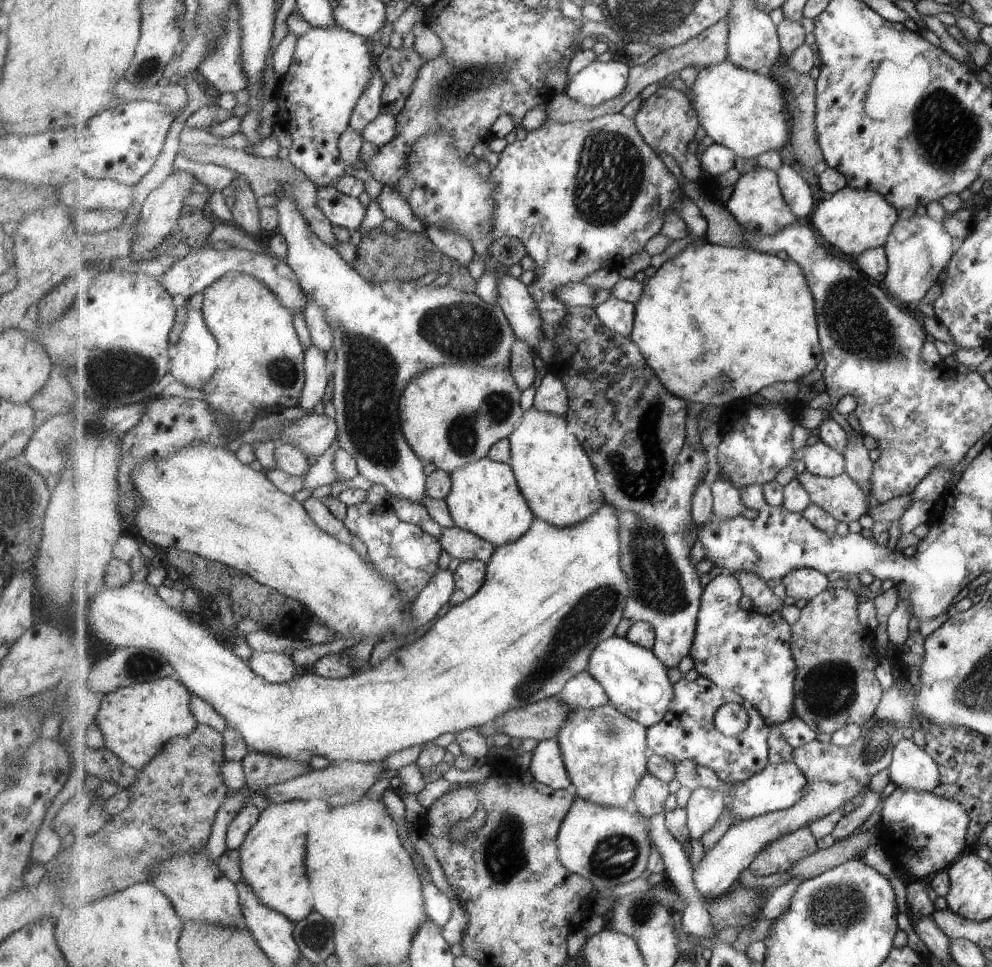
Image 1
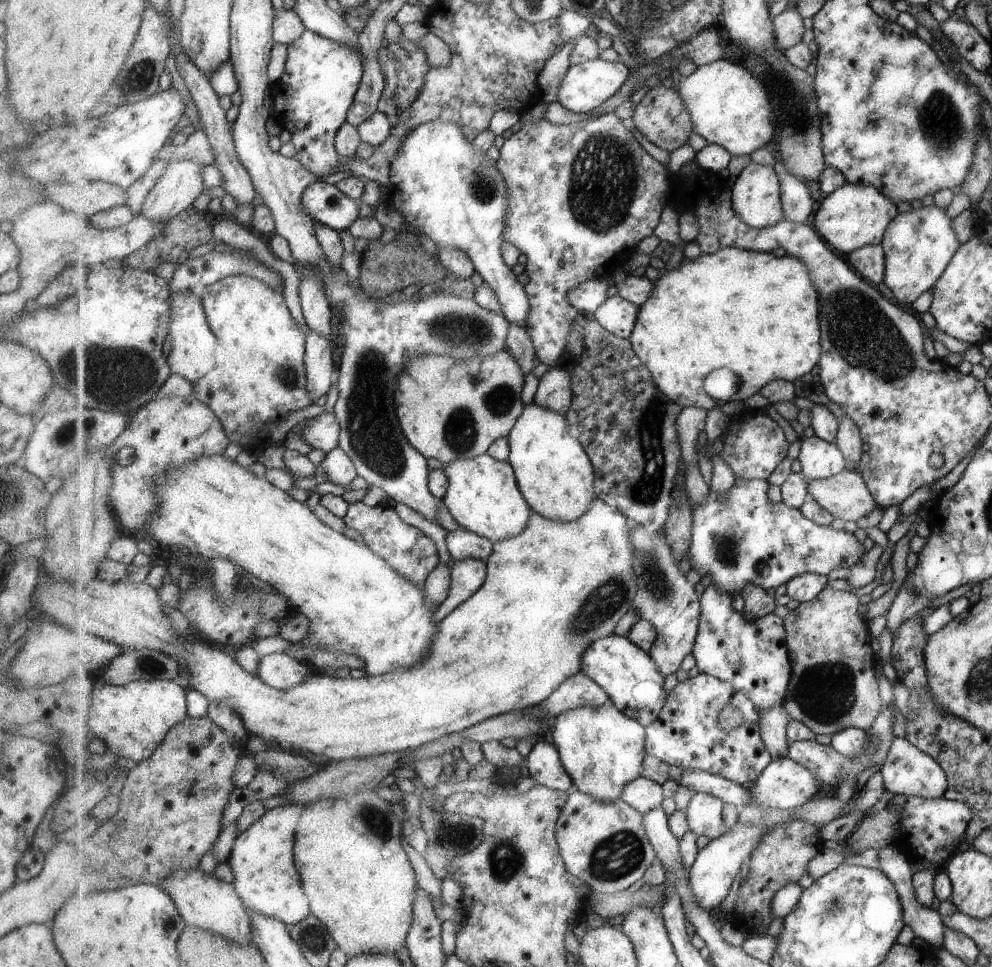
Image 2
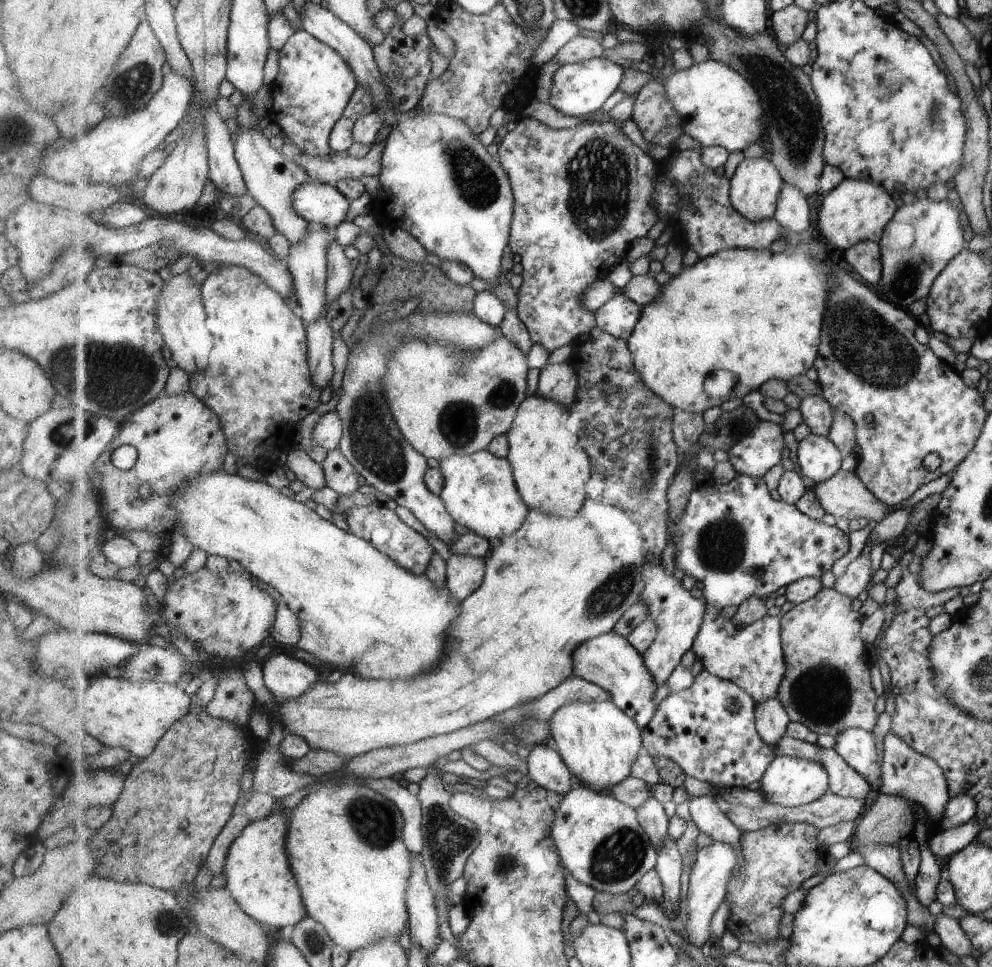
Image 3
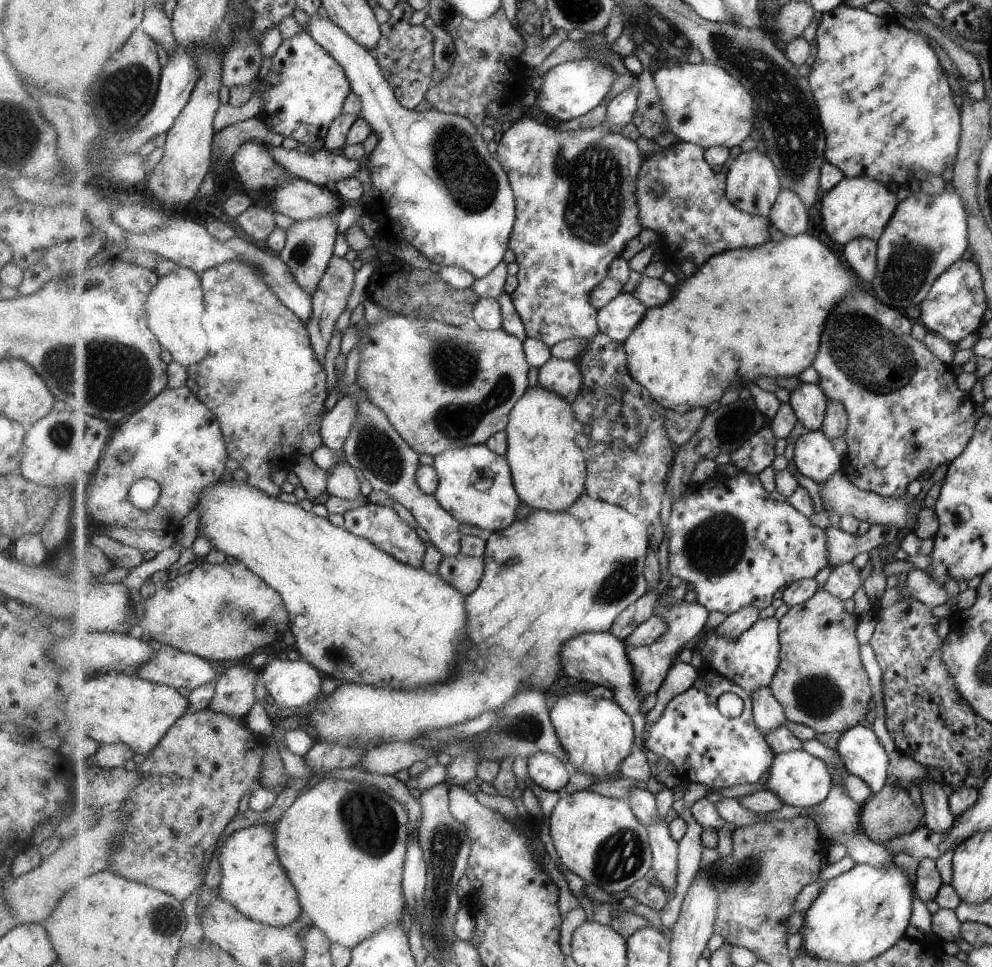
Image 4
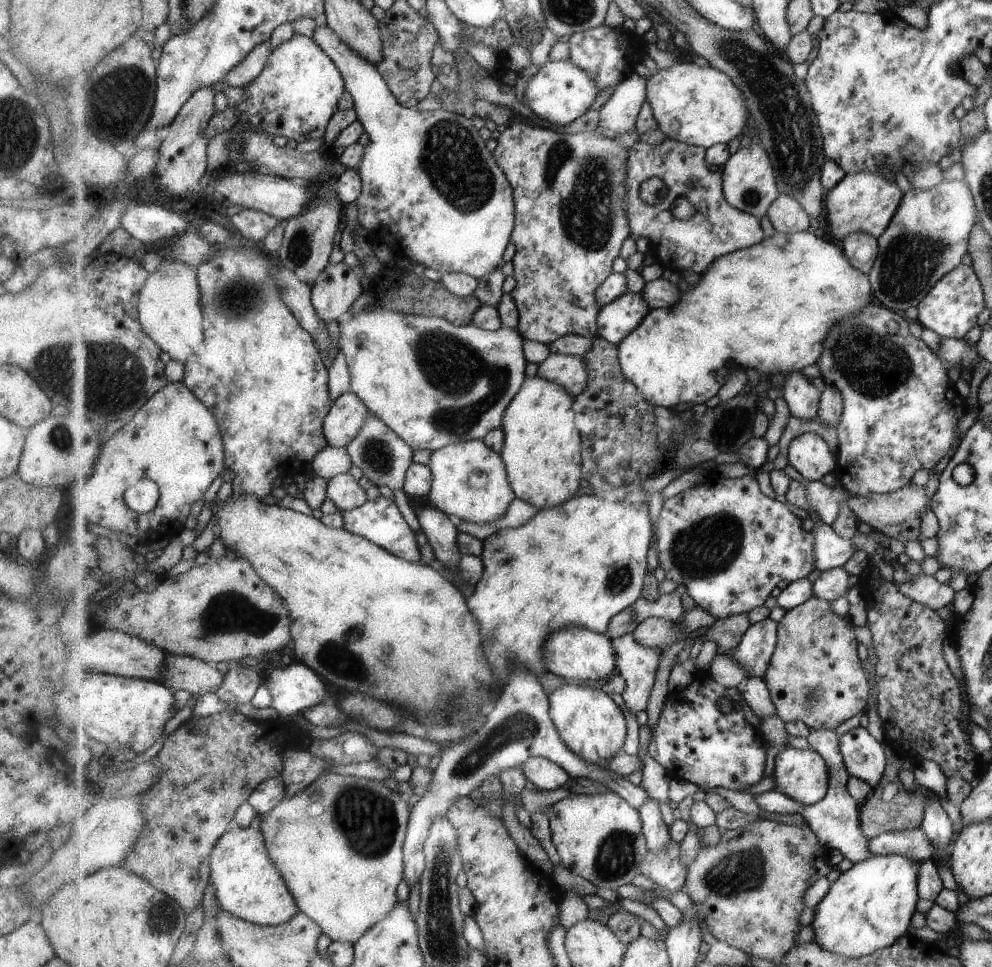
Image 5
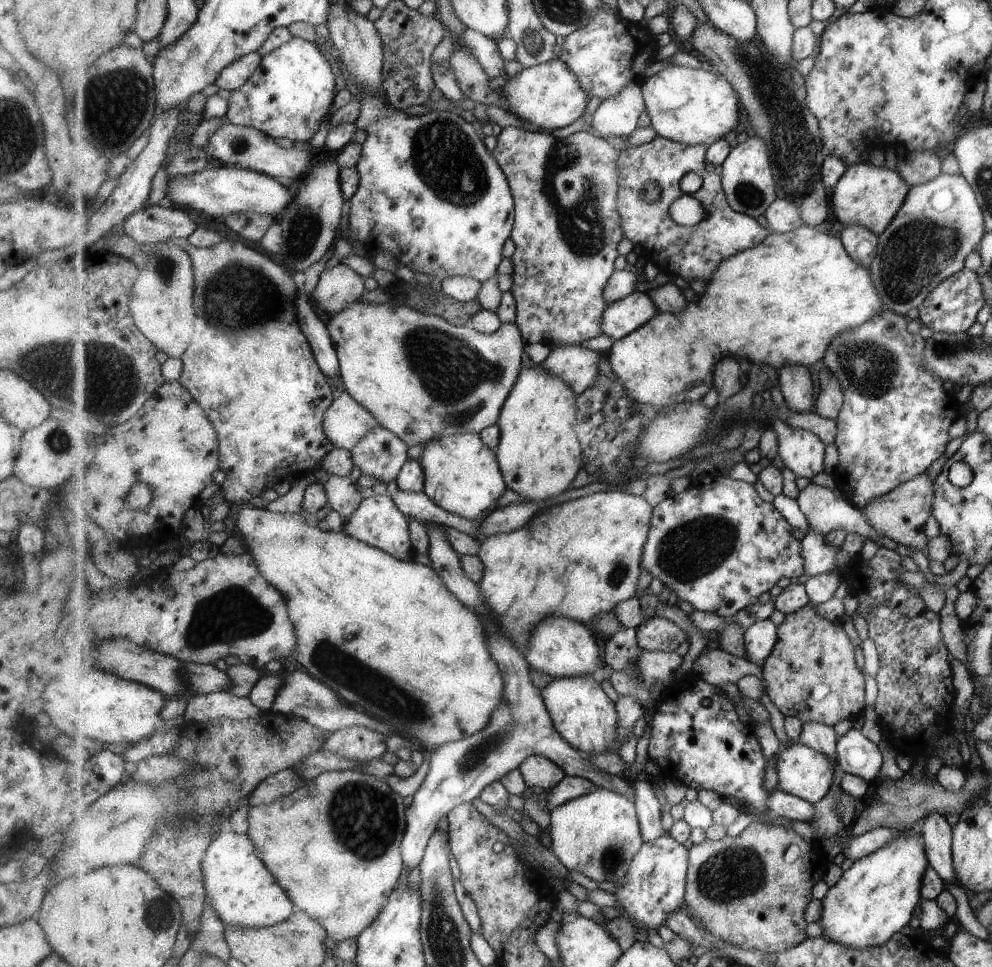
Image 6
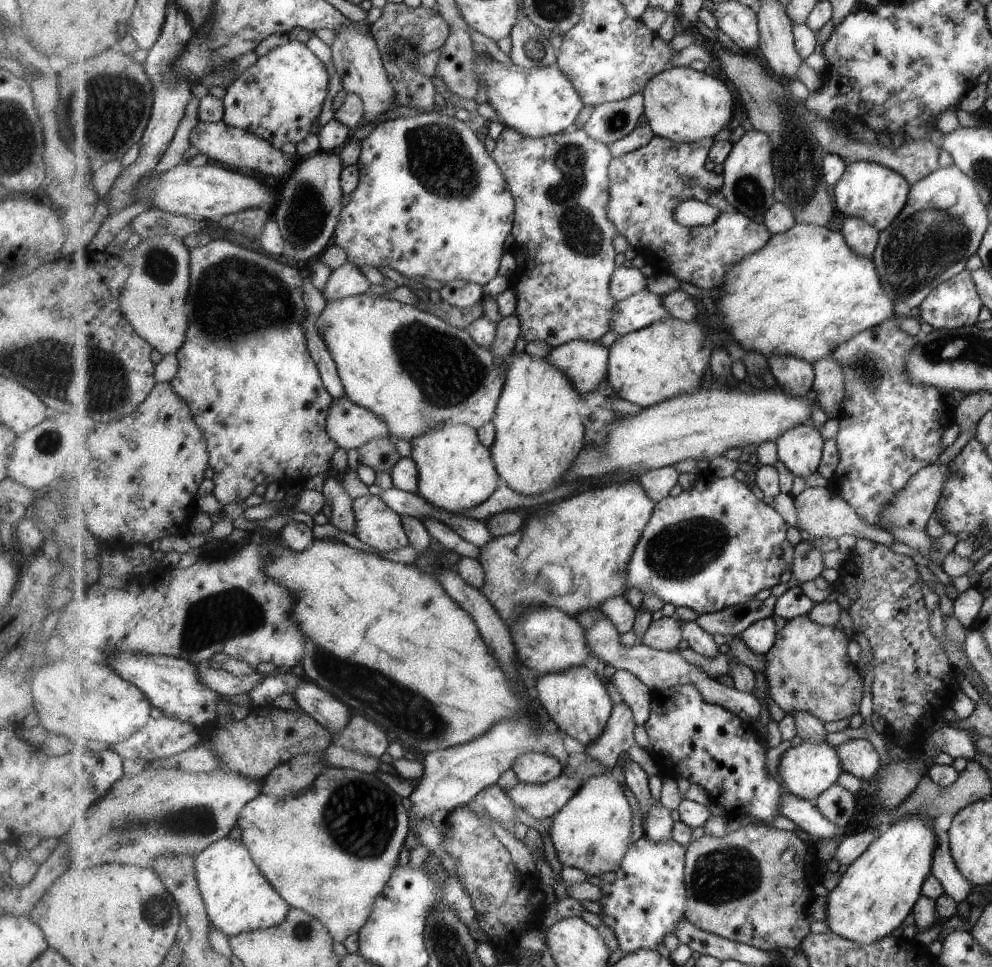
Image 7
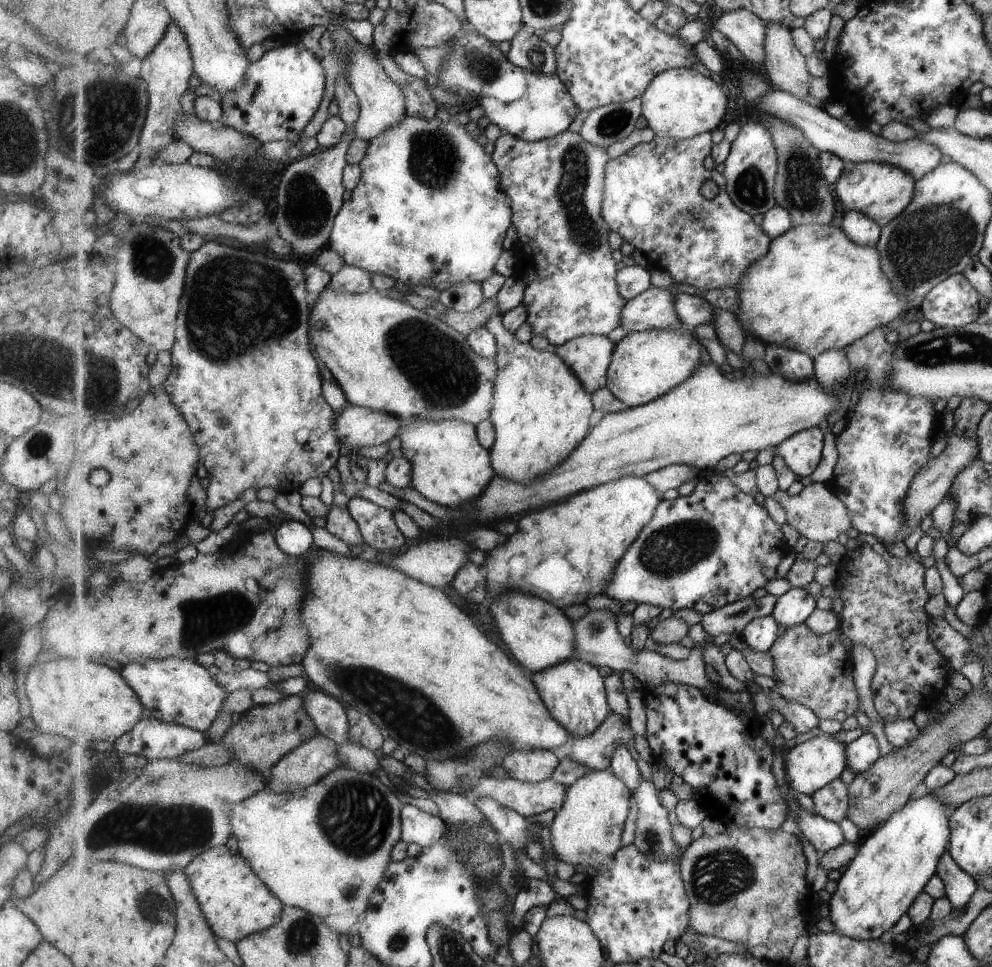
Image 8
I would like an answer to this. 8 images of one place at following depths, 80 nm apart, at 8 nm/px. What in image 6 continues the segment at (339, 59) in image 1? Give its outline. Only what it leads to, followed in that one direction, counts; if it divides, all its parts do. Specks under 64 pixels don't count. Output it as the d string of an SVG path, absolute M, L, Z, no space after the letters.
M293 37L262 57L247 82L232 90L226 117L231 124L256 128L274 139L308 142L321 128L329 110L334 112L337 96L337 75L329 59L316 42Z

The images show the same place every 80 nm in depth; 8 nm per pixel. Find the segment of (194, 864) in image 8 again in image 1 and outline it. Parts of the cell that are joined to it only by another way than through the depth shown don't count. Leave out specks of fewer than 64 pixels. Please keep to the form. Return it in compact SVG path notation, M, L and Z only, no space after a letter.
M317 799L271 803L262 810L260 820L238 849L241 880L253 888L267 908L281 912L293 923L307 919L315 906L305 864L307 820L313 812L327 810L329 806L325 800Z

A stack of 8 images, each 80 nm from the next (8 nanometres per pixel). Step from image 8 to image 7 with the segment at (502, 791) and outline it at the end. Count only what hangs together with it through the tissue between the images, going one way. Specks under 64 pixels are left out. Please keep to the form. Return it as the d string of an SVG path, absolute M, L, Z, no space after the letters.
M564 772L558 779L553 779L546 785L518 781L514 788L506 793L527 815L535 819L551 818L585 783L584 780L568 777Z

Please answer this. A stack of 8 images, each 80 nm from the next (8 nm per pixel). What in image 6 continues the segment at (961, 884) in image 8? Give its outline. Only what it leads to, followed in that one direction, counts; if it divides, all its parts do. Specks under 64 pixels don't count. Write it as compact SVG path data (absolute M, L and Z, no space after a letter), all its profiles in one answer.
M931 813L921 819L919 834L925 844L929 866L942 878L944 884L960 886L952 865L952 834L942 813Z

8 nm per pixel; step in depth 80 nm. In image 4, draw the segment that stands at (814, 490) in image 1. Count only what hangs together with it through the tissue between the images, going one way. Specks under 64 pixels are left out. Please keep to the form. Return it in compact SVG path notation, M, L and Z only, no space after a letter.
M839 469L819 490L821 499L823 500L823 508L829 511L835 511L840 517L845 515L856 516L859 520L866 521L872 525L887 525L888 527L897 527L898 532L904 527L909 527L911 532L915 524L915 519L908 518L907 506L912 505L903 497L884 497L873 491L863 490L854 485L849 476L843 469Z

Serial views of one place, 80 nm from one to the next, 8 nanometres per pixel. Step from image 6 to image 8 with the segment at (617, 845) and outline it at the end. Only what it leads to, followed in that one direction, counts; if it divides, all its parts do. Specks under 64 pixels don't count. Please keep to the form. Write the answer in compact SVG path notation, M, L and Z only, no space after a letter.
M609 769L589 771L584 777L581 777L576 783L568 788L567 798L563 806L556 813L550 824L552 843L554 852L558 861L565 861L575 866L592 866L595 870L604 866L604 863L611 859L621 848L621 836L625 828L625 820L629 816L629 806L633 797L632 790Z

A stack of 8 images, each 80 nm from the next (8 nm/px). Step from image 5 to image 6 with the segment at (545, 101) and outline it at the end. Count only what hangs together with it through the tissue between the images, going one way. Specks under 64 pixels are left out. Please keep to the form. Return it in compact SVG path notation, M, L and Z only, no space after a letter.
M560 58L523 68L514 77L504 75L496 83L499 89L504 90L504 97L509 103L510 110L507 112L525 122L549 130L565 128L573 124L577 118L583 117L590 99L584 84L580 81L580 76Z

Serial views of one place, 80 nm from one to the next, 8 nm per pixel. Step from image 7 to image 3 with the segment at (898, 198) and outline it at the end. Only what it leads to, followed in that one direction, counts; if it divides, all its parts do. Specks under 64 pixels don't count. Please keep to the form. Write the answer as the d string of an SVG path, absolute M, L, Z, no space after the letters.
M846 178L824 198L818 214L818 226L831 246L844 252L863 241L878 243L886 224L893 218L896 210L891 194L881 185Z

